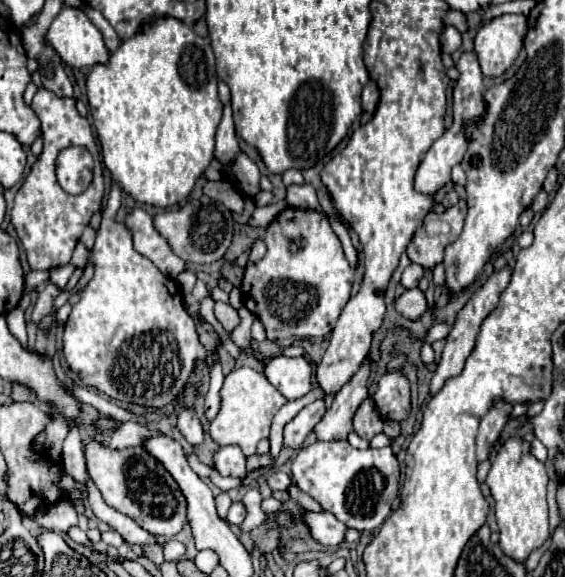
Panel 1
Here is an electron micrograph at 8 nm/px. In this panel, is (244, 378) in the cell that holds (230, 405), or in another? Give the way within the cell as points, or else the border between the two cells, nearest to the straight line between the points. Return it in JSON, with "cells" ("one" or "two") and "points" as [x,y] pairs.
{"cells":"one","points":[[248,396]]}

